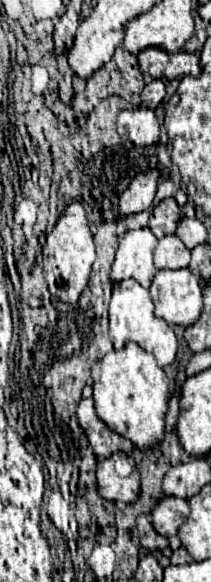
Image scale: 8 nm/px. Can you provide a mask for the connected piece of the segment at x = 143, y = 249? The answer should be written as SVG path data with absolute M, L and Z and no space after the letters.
M148 227L128 231L116 251L110 279L114 283L124 279L136 279L142 287L150 287L152 277L156 275L156 267L152 263L152 251L156 243L158 239L152 235L152 231L148 231Z

